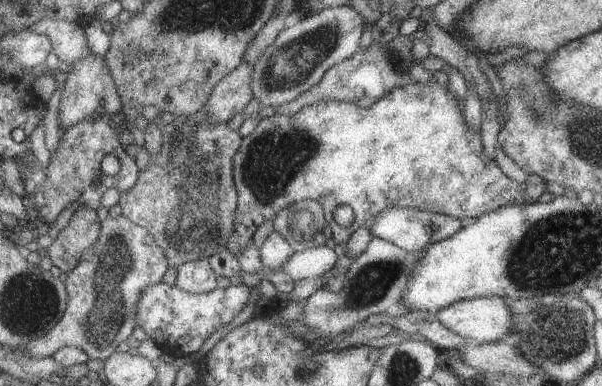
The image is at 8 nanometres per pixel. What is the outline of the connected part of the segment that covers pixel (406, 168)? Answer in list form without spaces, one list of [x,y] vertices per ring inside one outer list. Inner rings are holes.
[[[437,81],[433,83],[413,82],[413,85],[405,85],[405,87],[393,87],[393,91],[388,91],[381,101],[377,101],[375,105],[371,105],[367,109],[361,109],[355,103],[345,103],[344,101],[319,101],[315,105],[309,105],[309,107],[303,107],[299,110],[299,113],[295,115],[281,115],[275,114],[266,118],[263,118],[257,124],[257,127],[249,133],[247,136],[242,137],[241,147],[234,156],[234,180],[235,189],[237,189],[237,209],[235,209],[235,221],[233,221],[233,235],[227,241],[227,250],[234,253],[238,258],[241,253],[251,245],[252,237],[255,231],[269,219],[273,219],[282,208],[290,206],[295,202],[303,199],[313,199],[319,202],[324,209],[324,221],[327,222],[332,231],[332,239],[336,245],[343,245],[350,240],[352,234],[364,227],[370,230],[375,225],[375,219],[377,214],[381,211],[385,211],[387,208],[413,208],[413,209],[427,209],[431,213],[443,213],[457,219],[461,219],[464,222],[472,222],[475,219],[479,219],[481,215],[487,215],[492,211],[497,211],[501,207],[507,207],[507,205],[527,205],[527,203],[537,203],[539,197],[547,192],[547,183],[541,182],[539,184],[531,184],[529,182],[516,182],[515,180],[507,177],[503,171],[497,165],[497,162],[493,159],[489,159],[483,149],[483,143],[481,142],[481,133],[473,133],[469,127],[467,127],[467,121],[465,121],[464,113],[461,113],[459,109],[459,101],[455,97],[455,93],[451,89],[447,89],[447,86],[441,85]],[[337,205],[349,205],[353,209],[355,214],[355,220],[349,227],[340,227],[333,219],[333,209]]]

